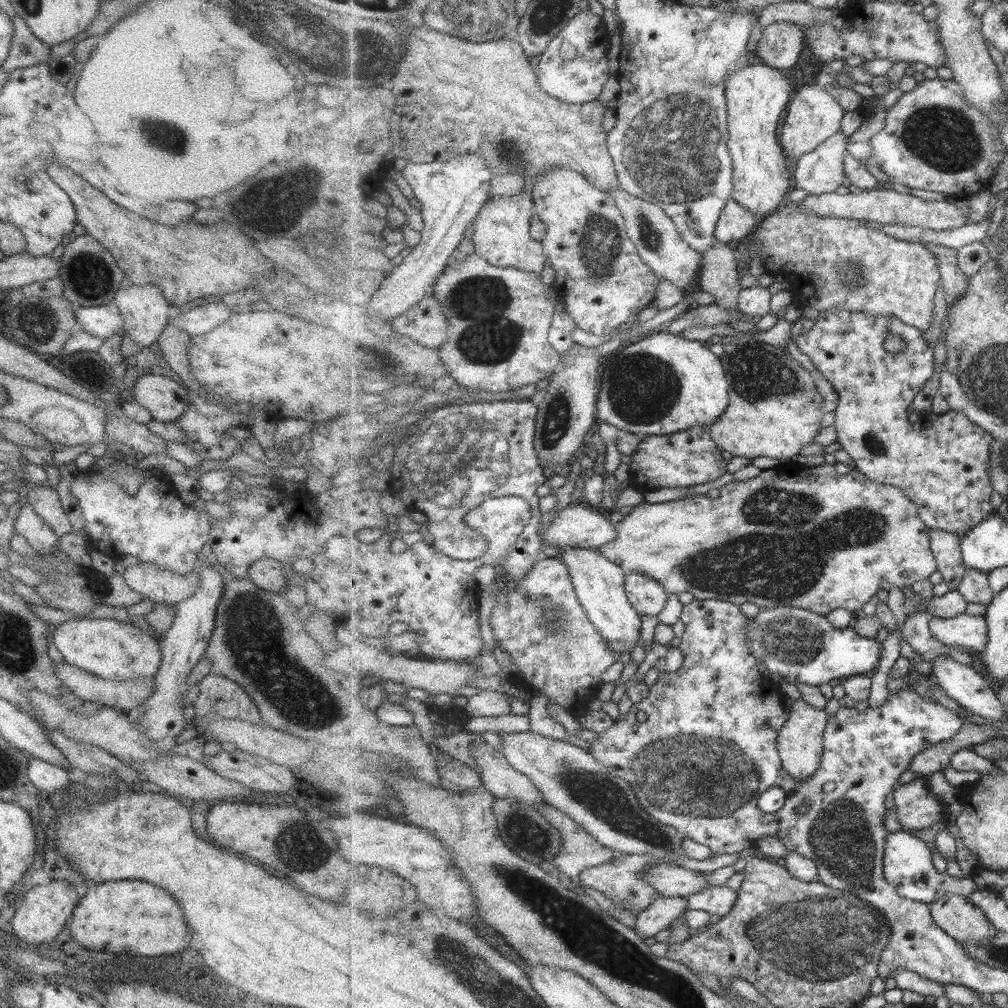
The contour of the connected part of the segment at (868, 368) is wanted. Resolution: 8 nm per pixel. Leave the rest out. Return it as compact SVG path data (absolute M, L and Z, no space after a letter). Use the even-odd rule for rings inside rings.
M834 308L821 313L809 330L802 331L795 339L798 348L809 356L823 377L831 383L839 399L835 410L837 442L852 458L854 465L869 479L883 484L895 485L908 490L909 498L920 503L919 514L931 529L945 530L964 538L969 530L984 522L997 509L991 506L993 481L991 468L991 440L993 436L980 428L963 414L948 410L940 415L927 413L911 424L907 422L909 404L921 392L921 388L935 374L933 349L923 339L924 332L893 316L873 316L865 312L851 312ZM901 335L906 349L889 352L884 342L890 336Z

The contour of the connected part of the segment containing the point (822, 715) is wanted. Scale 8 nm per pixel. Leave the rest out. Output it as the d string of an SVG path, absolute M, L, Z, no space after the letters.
M798 698L789 707L790 717L786 725L780 730L778 738L778 747L782 756L783 766L787 772L800 781L806 781L815 774L816 770L821 768L821 761L824 755L824 736L830 716L821 710L815 708L803 698Z

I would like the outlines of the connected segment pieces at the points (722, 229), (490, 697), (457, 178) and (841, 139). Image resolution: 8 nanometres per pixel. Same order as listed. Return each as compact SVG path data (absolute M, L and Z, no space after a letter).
M731 198L719 219L716 238L721 242L737 242L747 234L752 234L760 220L757 214L749 213L749 210Z
M480 690L472 695L466 712L479 720L509 715L512 697L497 690Z
M457 155L446 161L421 164L409 161L402 173L414 190L413 197L422 206L421 216L424 228L421 230L421 241L409 251L400 265L393 268L393 271L388 274L380 289L373 296L373 300L371 300L369 312L373 316L383 317L389 322L392 322L396 316L403 314L406 310L410 310L420 300L432 293L433 286L435 286L439 276L443 274L443 270L448 266L453 255L457 253L459 244L463 242L463 236L465 236L467 228L472 226L472 222L478 217L479 212L483 210L492 197L490 190L496 175L494 170L488 167L487 159L484 159L481 155Z
M842 131L828 138L813 152L801 156L793 172L793 187L809 195L834 193L845 180L845 154L848 152L849 137Z

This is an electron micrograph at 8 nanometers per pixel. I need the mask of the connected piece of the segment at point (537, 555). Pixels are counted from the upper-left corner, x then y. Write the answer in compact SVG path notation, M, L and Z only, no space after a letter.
M482 398L466 404L443 403L441 408L435 410L435 414L439 414L439 418L435 418L431 426L421 430L421 421L425 424L423 416L416 423L417 426L413 430L413 434L401 443L403 450L399 450L399 460L393 468L393 472L403 474L403 478L400 478L401 482L406 483L407 490L411 490L411 494L415 494L415 502L419 502L419 511L424 512L430 520L427 527L434 539L433 546L452 559L471 561L481 558L489 551L489 544L487 544L485 536L481 536L479 530L461 525L460 520L463 515L469 514L480 503L491 497L520 496L526 498L532 506L532 519L500 566L505 578L518 584L533 568L533 565L543 558L542 550L545 547L542 536L537 534L542 514L539 510L537 490L548 479L545 478L544 466L539 464L540 460L534 442L539 406L535 406L529 400L515 399L496 402Z

